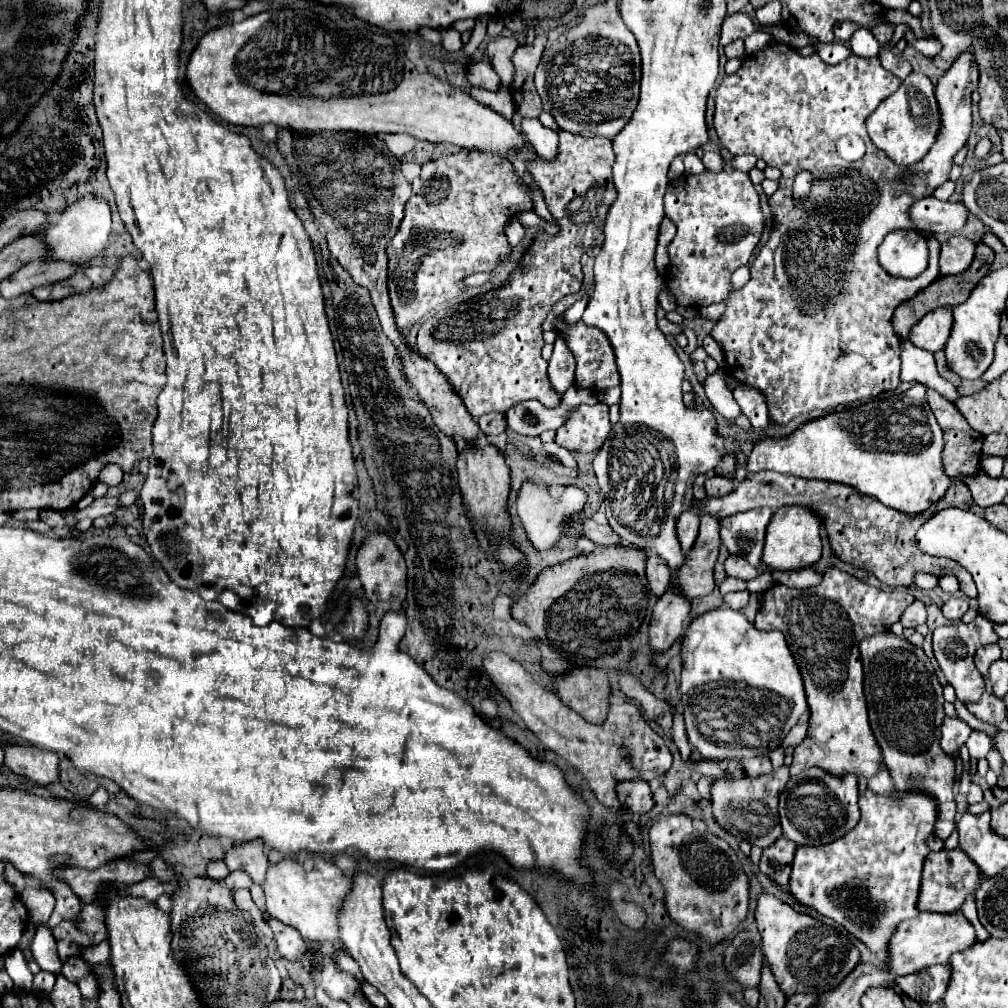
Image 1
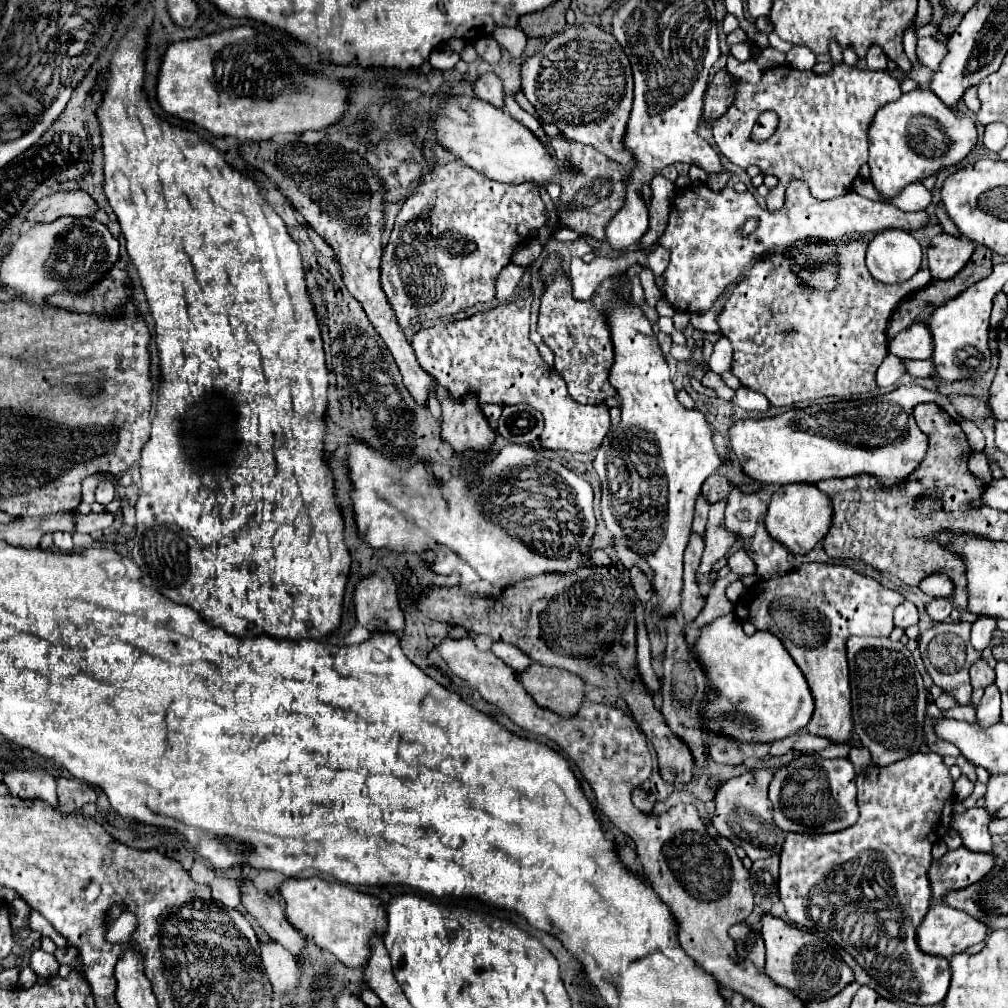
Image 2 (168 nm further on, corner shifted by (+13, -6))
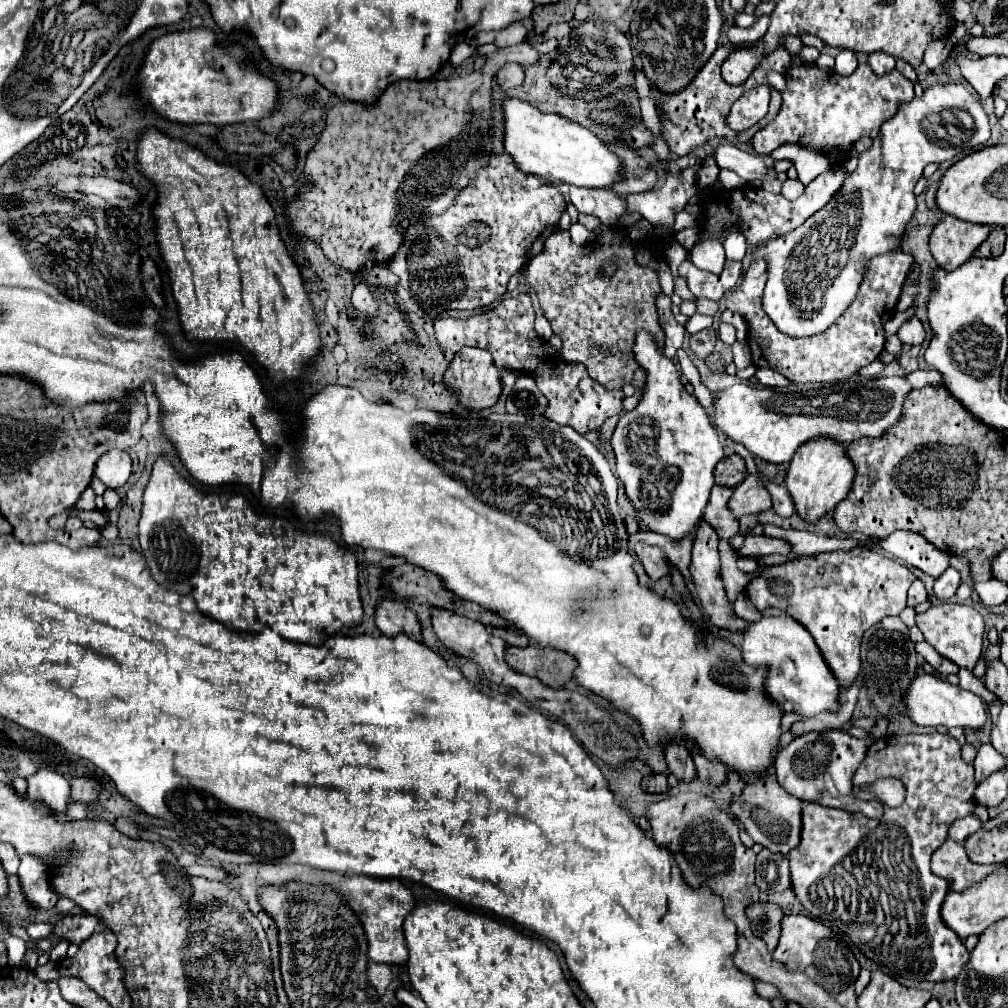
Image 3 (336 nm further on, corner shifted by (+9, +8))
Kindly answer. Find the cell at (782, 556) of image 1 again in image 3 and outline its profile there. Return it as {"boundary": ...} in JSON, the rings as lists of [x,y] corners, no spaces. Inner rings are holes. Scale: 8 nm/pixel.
{"boundary":[[[817,436],[815,440],[807,440],[801,448],[797,448],[791,466],[787,470],[787,490],[795,500],[795,510],[807,522],[819,520],[823,514],[833,510],[851,490],[855,480],[855,466],[847,456],[847,446],[839,444],[829,436]]]}

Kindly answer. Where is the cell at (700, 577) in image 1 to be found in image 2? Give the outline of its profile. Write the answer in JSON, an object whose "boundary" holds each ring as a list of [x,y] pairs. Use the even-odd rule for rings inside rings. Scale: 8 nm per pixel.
{"boundary":[[[717,502],[711,504],[709,508],[709,516],[707,516],[707,528],[703,534],[703,542],[705,542],[705,550],[701,554],[701,564],[697,570],[697,580],[705,574],[711,572],[711,566],[725,556],[725,552],[735,544],[735,538],[731,538],[731,534],[727,534],[727,530],[723,530],[723,510],[725,510],[727,502]]]}

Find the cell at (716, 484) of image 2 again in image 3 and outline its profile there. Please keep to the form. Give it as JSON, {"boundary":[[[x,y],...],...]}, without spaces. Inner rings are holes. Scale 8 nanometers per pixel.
{"boundary":[[[737,454],[725,456],[715,468],[715,482],[721,484],[721,486],[735,488],[745,480],[745,476],[747,476],[745,460],[741,456],[737,456]]]}

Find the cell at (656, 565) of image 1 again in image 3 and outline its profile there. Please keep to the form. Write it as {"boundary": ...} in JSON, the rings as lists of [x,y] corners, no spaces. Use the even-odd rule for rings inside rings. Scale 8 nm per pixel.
{"boundary":[[[639,542],[635,546],[635,554],[637,554],[639,562],[643,564],[643,568],[651,580],[659,580],[661,576],[669,574],[669,560],[661,548]]]}

